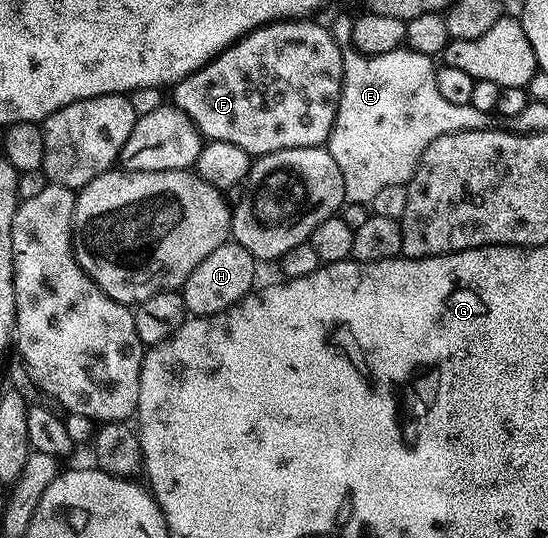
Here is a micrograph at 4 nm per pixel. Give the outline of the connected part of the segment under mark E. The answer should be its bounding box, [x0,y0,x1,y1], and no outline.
[328,48,488,204]

